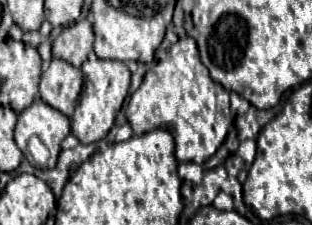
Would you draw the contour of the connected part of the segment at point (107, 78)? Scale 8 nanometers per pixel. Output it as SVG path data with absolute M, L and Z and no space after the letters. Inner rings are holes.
M90 57L80 67L84 85L80 93L80 101L72 115L72 133L80 139L80 143L94 143L108 135L114 125L114 119L128 95L130 87L130 69L122 61L106 61L98 57Z

